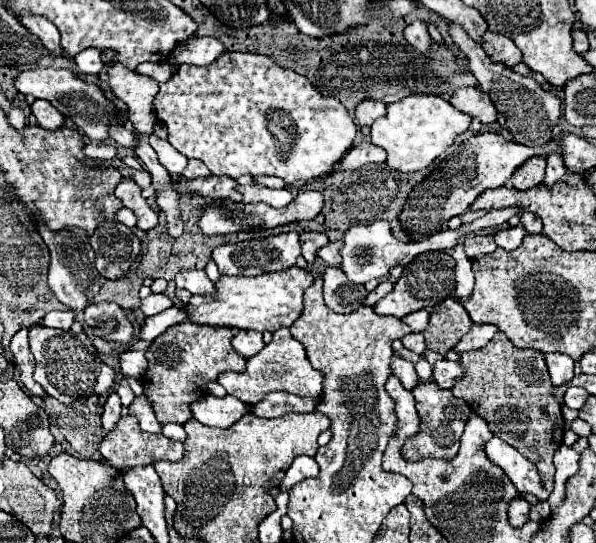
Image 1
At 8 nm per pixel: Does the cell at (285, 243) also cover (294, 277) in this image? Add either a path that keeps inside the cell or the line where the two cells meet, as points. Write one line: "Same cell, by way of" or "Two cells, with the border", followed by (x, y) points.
Two cells, with the border (222, 275), (253, 277), (260, 276), (261, 274), (266, 274), (267, 272), (280, 272), (281, 270), (288, 270), (289, 268), (296, 266)

